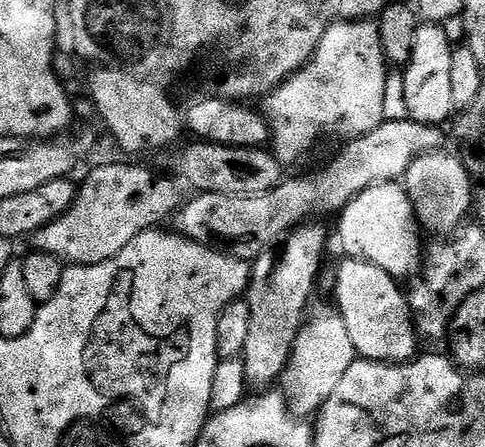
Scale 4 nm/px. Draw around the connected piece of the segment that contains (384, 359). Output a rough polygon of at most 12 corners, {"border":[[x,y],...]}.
{"border":[[345,257],[336,308],[358,358],[403,365],[419,334],[398,278]]}

